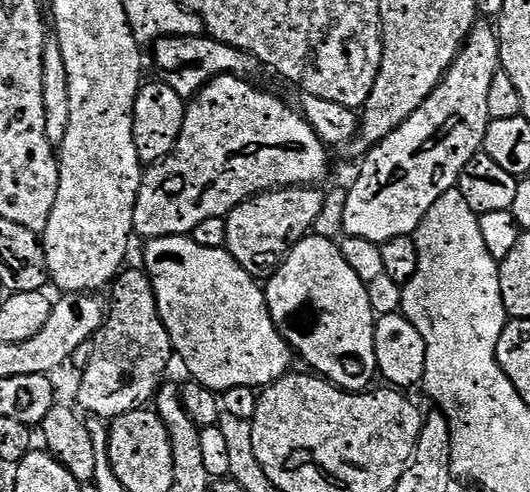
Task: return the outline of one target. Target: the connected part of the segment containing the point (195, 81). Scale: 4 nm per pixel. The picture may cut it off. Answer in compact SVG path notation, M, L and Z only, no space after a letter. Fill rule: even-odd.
M200 33L192 34L167 35L158 39L151 46L153 51L153 62L162 70L164 81L168 82L171 88L175 88L175 92L179 92L179 96L186 100L191 100L197 93L208 84L213 78L219 77L221 74L236 74L238 76L253 76L257 69L262 69L263 64L253 54L246 54L244 50L237 50L233 46L228 46L226 42L220 42L208 36L202 36Z

